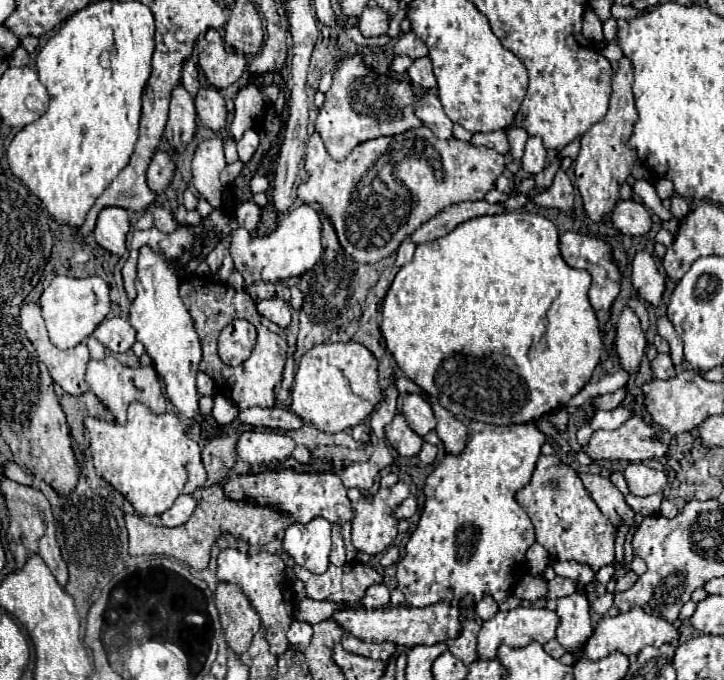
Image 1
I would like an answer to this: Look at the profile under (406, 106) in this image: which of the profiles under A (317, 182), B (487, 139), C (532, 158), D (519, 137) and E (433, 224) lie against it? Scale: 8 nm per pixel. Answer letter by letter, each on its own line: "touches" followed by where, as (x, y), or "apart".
A: touches (360, 143)
B: apart
C: apart
D: apart
E: apart

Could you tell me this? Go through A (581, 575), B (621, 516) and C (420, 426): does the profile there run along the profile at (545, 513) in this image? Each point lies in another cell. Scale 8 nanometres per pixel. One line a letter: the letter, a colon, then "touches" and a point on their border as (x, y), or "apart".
A: touches (576, 562)
B: touches (594, 501)
C: apart

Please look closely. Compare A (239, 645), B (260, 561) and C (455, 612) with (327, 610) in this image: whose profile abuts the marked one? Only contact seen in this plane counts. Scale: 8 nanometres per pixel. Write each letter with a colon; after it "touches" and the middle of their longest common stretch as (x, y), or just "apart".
A: apart
B: touches (292, 610)
C: touches (336, 611)

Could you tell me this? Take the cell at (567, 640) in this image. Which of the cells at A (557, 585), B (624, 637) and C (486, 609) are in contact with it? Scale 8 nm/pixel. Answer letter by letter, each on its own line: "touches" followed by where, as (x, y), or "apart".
A: touches (562, 596)
B: touches (585, 644)
C: apart

